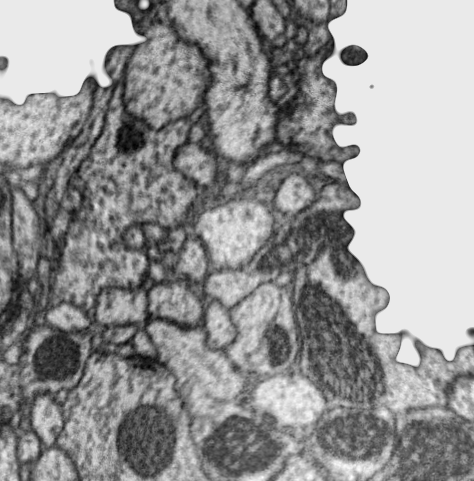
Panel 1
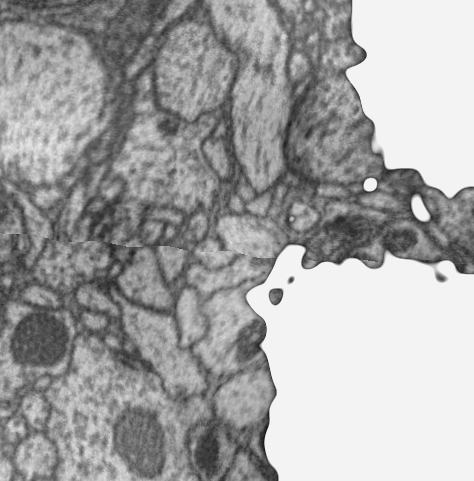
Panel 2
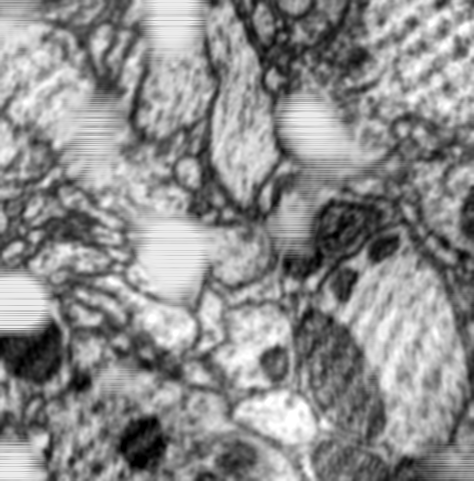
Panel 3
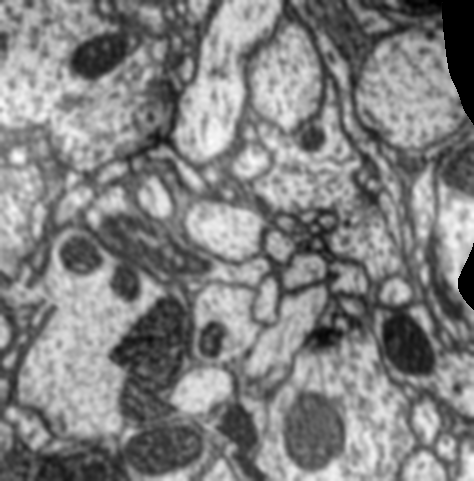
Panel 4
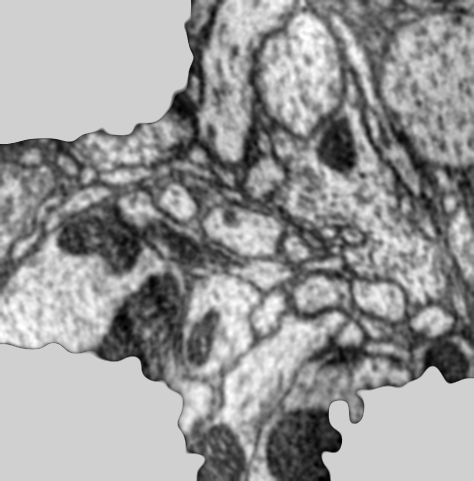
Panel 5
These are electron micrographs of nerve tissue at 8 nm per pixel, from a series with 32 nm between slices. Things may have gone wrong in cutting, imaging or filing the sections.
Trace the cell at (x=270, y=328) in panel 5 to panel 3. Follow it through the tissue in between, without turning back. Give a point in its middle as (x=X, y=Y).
(x=209, y=312)

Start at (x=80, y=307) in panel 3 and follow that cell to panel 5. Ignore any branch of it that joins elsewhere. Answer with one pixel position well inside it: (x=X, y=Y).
(x=376, y=330)

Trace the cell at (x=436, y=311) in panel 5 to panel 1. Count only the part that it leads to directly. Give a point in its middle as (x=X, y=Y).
(x=65, y=317)

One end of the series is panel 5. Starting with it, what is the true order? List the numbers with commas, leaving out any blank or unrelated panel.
5, 1, 4, 2, 3

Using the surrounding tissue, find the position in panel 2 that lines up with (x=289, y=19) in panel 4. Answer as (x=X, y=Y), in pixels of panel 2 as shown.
(x=194, y=16)

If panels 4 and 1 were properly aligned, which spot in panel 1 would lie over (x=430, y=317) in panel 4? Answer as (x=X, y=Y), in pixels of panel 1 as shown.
(x=27, y=334)

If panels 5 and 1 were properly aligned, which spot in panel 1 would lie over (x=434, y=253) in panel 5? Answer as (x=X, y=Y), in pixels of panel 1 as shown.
(x=58, y=249)

